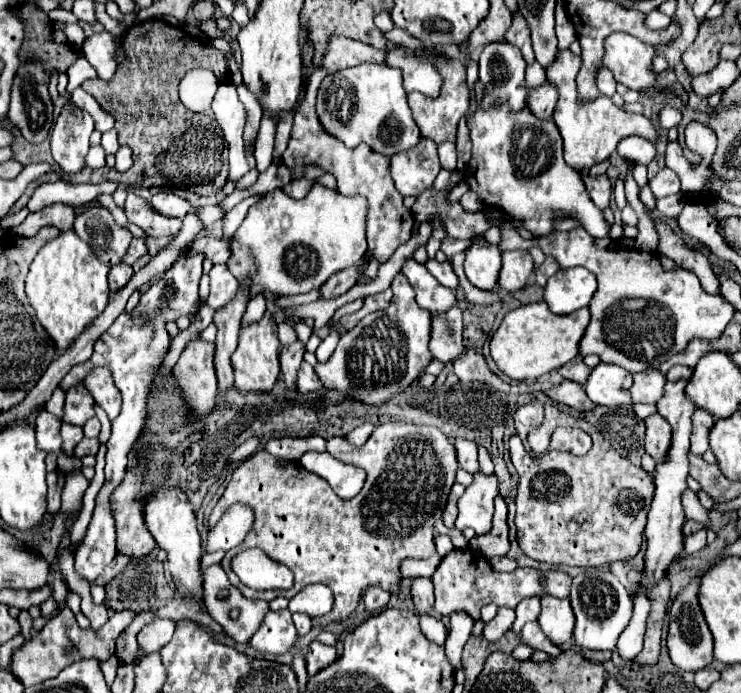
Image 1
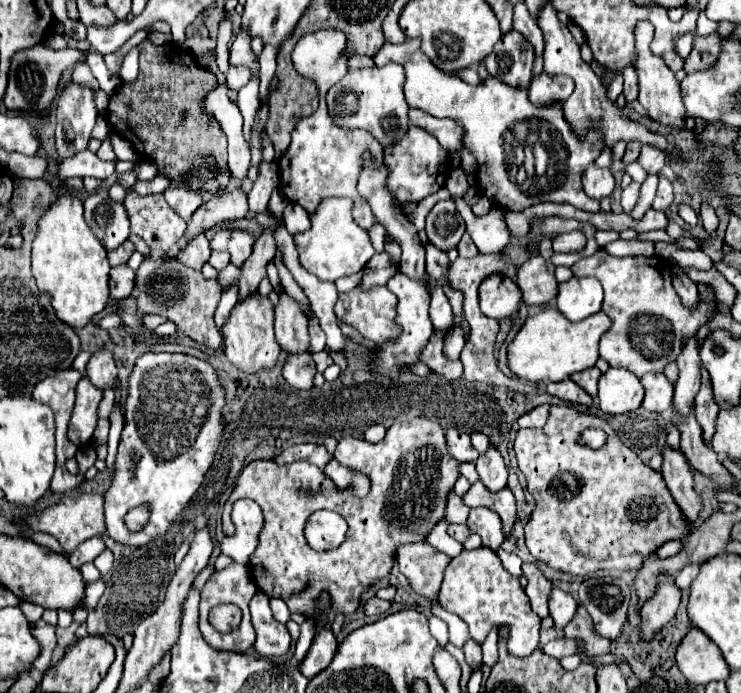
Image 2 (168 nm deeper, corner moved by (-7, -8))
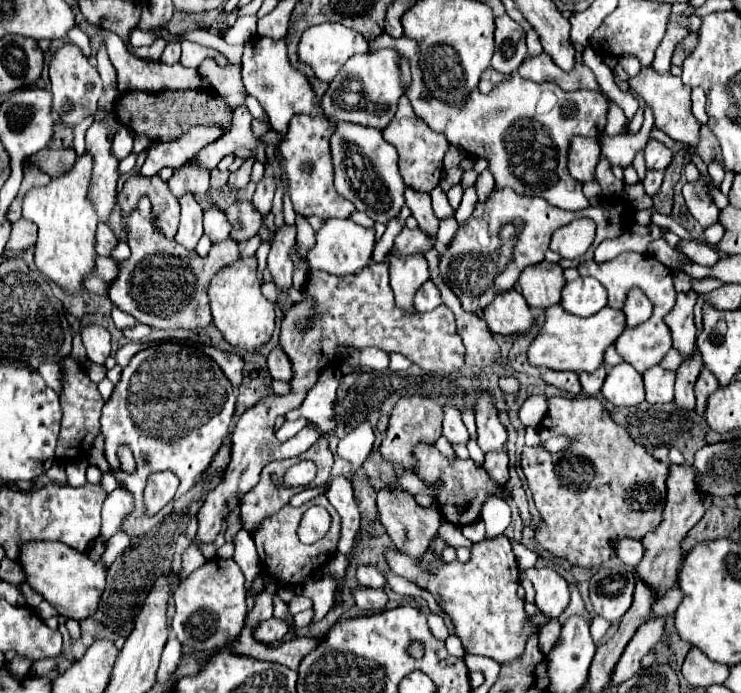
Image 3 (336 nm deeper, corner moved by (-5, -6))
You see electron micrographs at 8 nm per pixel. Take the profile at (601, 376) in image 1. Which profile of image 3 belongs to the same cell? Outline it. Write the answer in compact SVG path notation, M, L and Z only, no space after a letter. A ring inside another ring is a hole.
M622 362L610 368L602 386L602 394L614 406L636 406L644 402L642 376L628 362Z

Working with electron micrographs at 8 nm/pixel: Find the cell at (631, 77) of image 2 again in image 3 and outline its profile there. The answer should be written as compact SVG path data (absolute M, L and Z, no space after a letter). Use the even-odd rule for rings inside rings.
M622 56L618 62L620 62L620 66L628 72L628 76L634 76L634 74L638 74L638 72L640 72L638 58L634 58L634 56Z

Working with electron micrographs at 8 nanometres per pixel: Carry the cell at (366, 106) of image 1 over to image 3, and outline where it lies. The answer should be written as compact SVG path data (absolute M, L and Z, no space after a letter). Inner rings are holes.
M384 48L354 54L330 82L328 92L322 96L322 110L338 122L354 122L384 130L390 118L394 118L398 98L406 92L406 86L410 86L410 62L396 50Z

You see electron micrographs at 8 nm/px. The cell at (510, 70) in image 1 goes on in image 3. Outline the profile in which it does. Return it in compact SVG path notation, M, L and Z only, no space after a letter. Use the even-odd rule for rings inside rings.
M508 14L496 16L496 52L492 68L498 72L516 72L528 56L526 32Z

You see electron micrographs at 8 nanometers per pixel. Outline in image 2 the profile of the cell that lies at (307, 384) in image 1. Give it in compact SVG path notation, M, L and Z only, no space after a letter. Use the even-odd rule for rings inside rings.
M310 354L288 358L284 366L284 378L288 380L288 384L292 384L298 390L310 390L314 386L314 376L316 366Z

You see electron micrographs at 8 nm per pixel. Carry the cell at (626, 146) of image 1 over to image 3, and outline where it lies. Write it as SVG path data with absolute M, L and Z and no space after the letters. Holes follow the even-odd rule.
M650 140L646 144L644 152L646 152L646 168L648 170L666 170L672 162L672 152L656 140Z

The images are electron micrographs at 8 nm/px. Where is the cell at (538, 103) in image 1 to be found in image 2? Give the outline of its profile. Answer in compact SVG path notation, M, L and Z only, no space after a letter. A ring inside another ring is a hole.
M540 74L538 78L532 78L532 84L528 88L530 102L538 106L562 104L568 100L570 94L572 94L572 80L564 76Z

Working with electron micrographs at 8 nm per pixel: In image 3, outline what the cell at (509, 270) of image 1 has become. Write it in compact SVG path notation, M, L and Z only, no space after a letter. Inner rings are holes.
M540 262L538 266L530 266L520 276L520 292L526 298L530 308L550 308L560 302L560 292L566 280L562 276L562 268L552 262Z

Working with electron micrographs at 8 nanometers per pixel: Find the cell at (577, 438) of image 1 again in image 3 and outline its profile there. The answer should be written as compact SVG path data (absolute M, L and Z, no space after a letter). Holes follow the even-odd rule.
M530 396L522 408L520 408L520 420L524 426L538 426L542 422L542 418L546 416L546 410L548 410L548 398L546 396Z

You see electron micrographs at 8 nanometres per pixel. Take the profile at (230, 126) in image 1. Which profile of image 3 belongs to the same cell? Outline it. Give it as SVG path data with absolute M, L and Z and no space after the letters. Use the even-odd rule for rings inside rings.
M182 42L182 58L180 58L180 64L184 66L184 68L198 68L200 66L200 62L206 58L206 56L212 56L212 58L216 58L216 62L228 62L228 58L224 56L224 54L220 54L218 50L214 50L214 48L206 48L206 46L200 46L200 44L196 44L196 42Z

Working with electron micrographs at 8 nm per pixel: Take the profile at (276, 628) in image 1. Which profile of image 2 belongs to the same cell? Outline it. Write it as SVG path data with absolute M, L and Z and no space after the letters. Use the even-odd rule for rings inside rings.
M256 594L250 602L250 614L256 628L256 652L264 658L284 656L292 644L292 636L284 624L274 620L268 598Z

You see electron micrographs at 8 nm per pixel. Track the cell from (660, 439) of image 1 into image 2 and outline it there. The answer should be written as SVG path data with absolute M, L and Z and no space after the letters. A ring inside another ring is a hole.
M664 446L660 450L662 454L662 478L670 490L670 494L674 496L676 504L680 506L680 510L684 512L684 516L688 516L688 520L696 520L698 512L702 508L698 494L694 492L694 474L692 468L686 460L686 456L670 446Z

